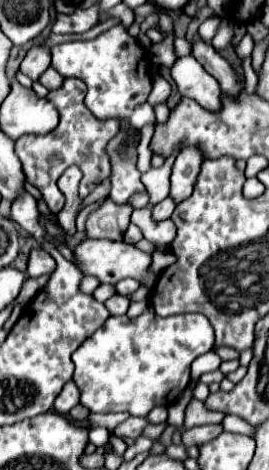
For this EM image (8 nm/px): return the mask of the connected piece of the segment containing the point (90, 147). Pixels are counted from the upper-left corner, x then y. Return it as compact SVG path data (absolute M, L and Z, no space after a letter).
M68 77L64 79L62 87L48 91L46 99L58 109L60 113L60 121L56 131L52 133L44 133L44 135L24 135L16 141L16 155L22 161L24 167L24 175L28 177L28 181L32 185L38 187L38 191L42 193L44 201L48 203L52 213L58 213L64 207L64 195L58 189L56 181L60 179L60 175L70 167L70 165L78 165L78 169L82 171L82 181L80 181L80 195L86 197L90 195L90 191L104 181L110 175L110 157L106 153L106 145L110 143L110 139L114 139L120 131L120 121L116 119L96 119L88 107L84 105L84 95L86 95L86 85L82 79L76 77Z

